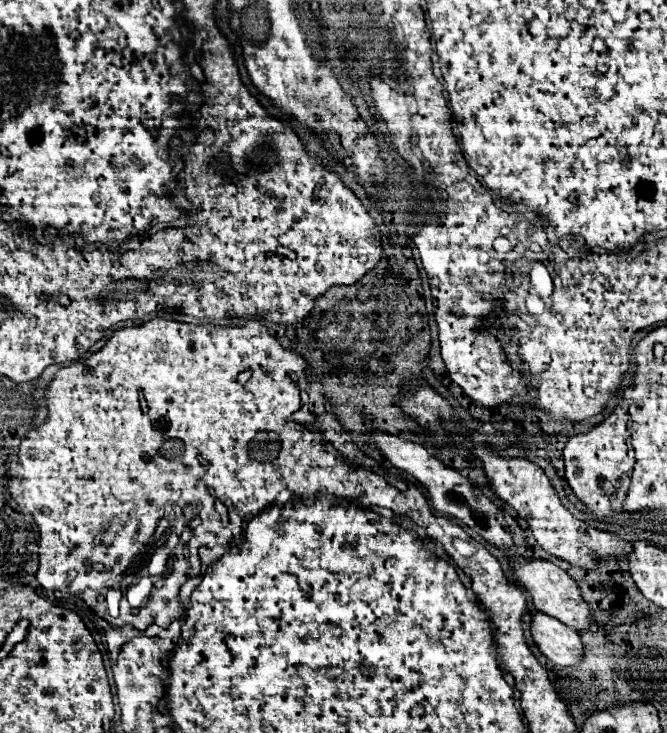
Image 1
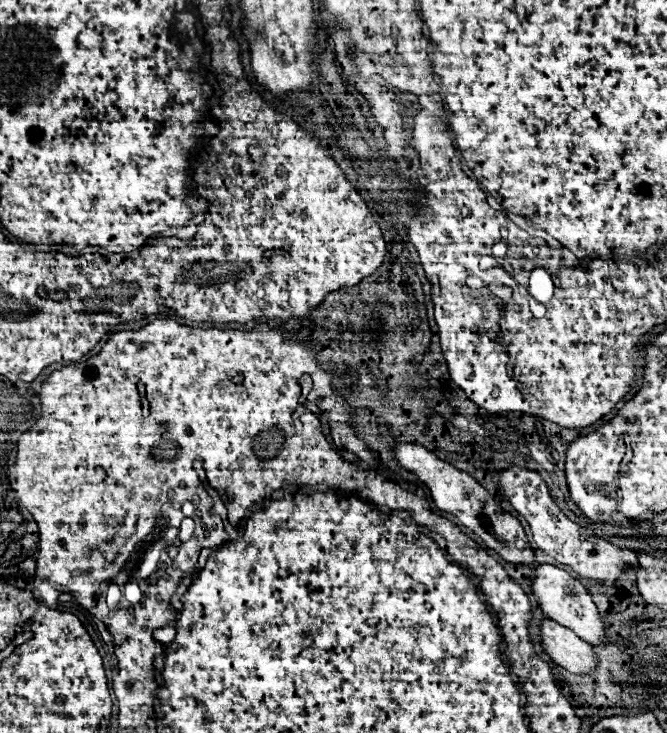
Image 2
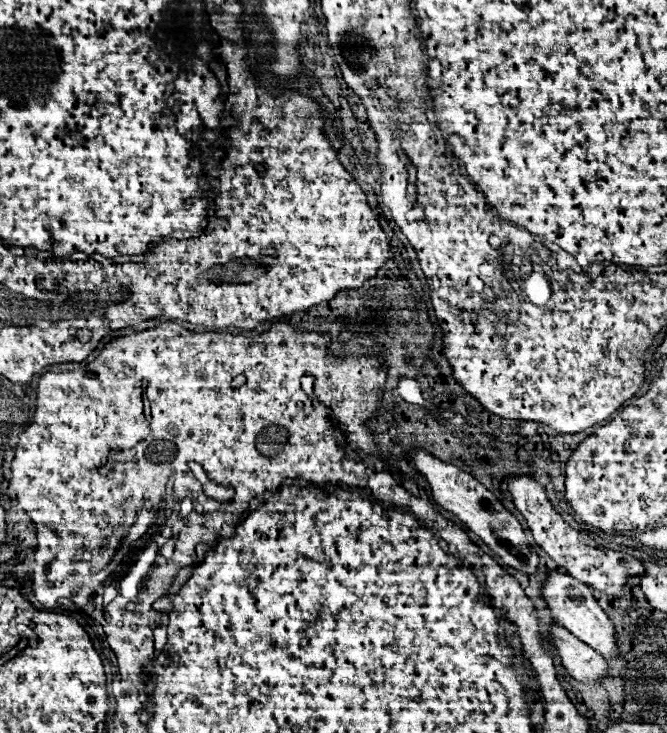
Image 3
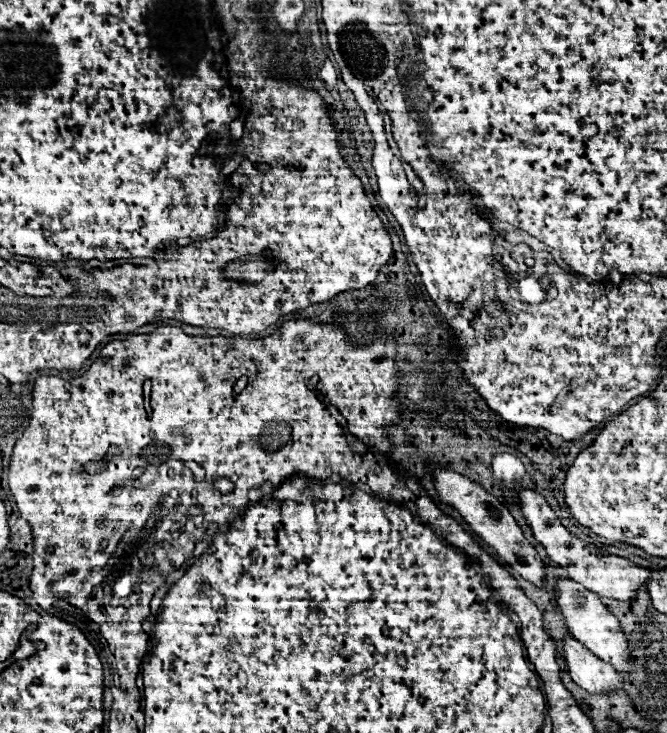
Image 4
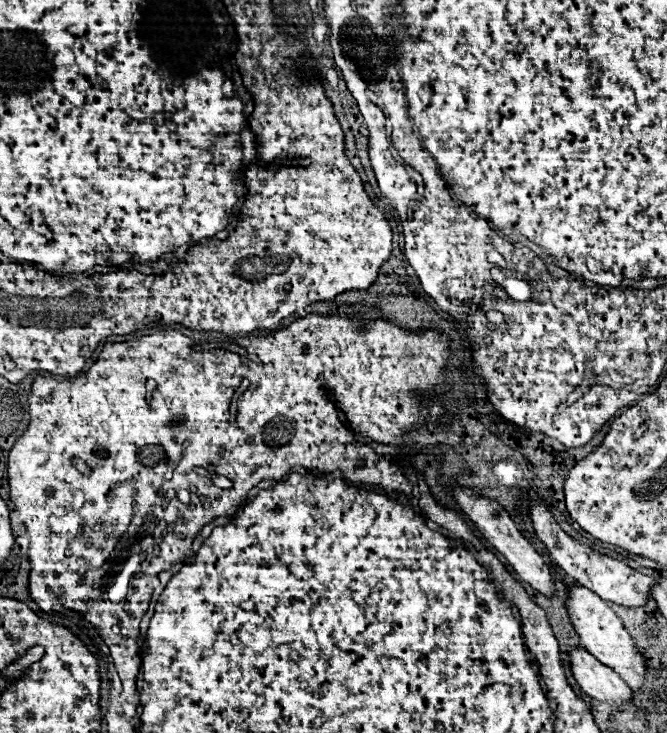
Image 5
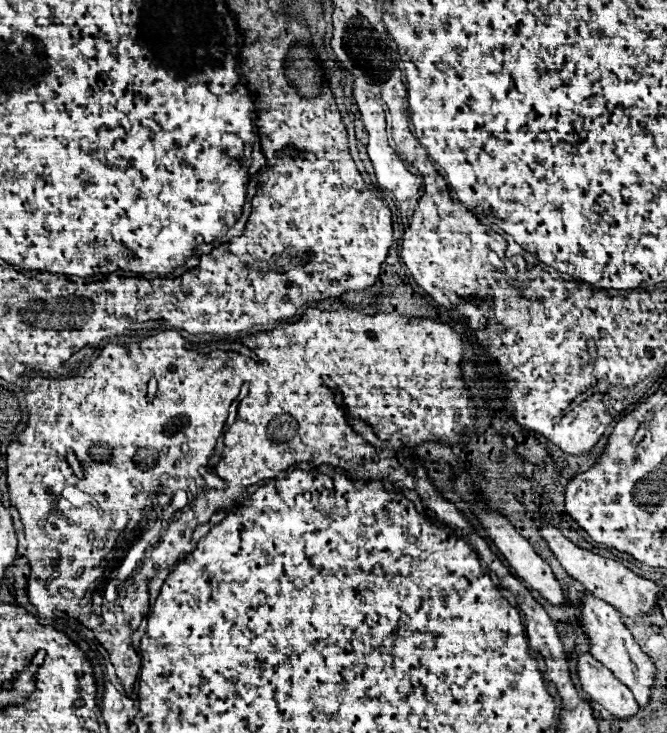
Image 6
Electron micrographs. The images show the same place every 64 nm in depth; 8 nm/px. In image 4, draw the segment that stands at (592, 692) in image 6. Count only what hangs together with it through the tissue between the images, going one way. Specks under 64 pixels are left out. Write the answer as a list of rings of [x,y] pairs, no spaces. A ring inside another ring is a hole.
[[[566,636],[562,644],[568,672],[578,686],[588,692],[610,692],[622,686],[622,676],[608,666],[608,662],[600,662],[584,644],[570,636]]]

